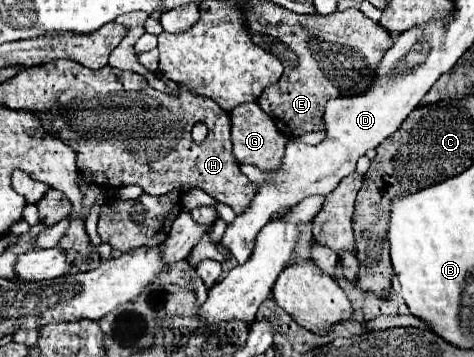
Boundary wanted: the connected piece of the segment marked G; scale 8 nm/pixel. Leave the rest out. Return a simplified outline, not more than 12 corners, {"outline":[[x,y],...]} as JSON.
{"outline":[[256,102],[230,112],[240,164],[276,170],[286,136]]}

